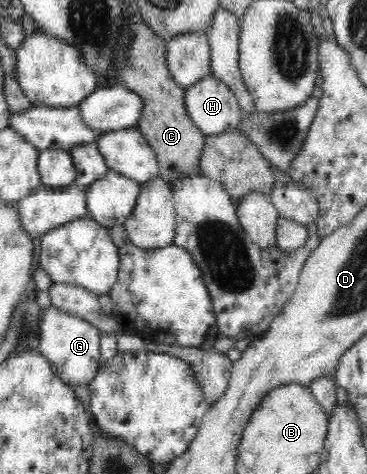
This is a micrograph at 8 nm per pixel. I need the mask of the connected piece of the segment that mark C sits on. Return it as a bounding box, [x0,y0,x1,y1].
[116,17,207,187]

